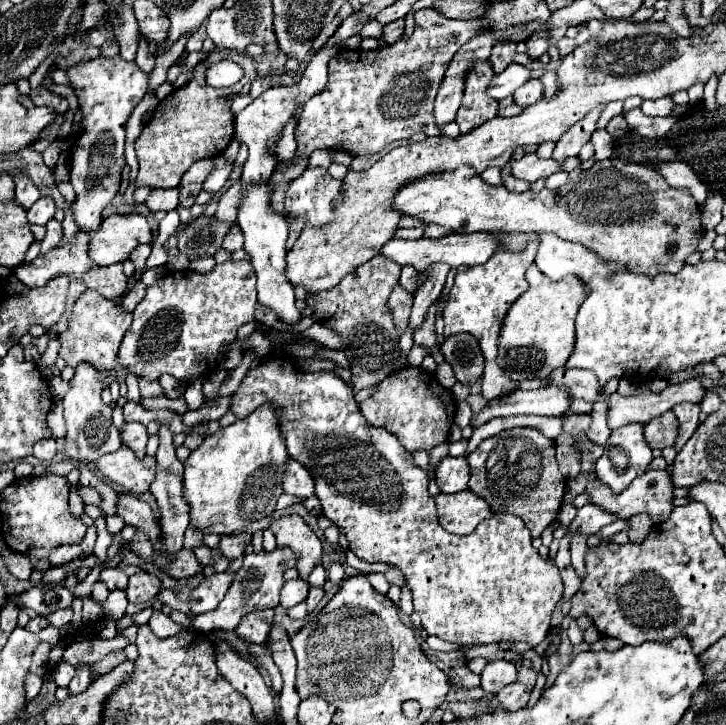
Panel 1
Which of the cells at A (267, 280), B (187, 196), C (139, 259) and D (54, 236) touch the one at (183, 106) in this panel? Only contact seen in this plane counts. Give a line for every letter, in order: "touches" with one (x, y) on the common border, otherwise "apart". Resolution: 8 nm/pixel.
A: touches (233, 125)
B: touches (191, 165)
C: apart
D: apart

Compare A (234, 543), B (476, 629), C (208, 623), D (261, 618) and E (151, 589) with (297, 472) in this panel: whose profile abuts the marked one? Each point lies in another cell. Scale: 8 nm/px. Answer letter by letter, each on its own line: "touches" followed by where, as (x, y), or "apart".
A: apart
B: touches (307, 470)
C: apart
D: apart
E: apart

